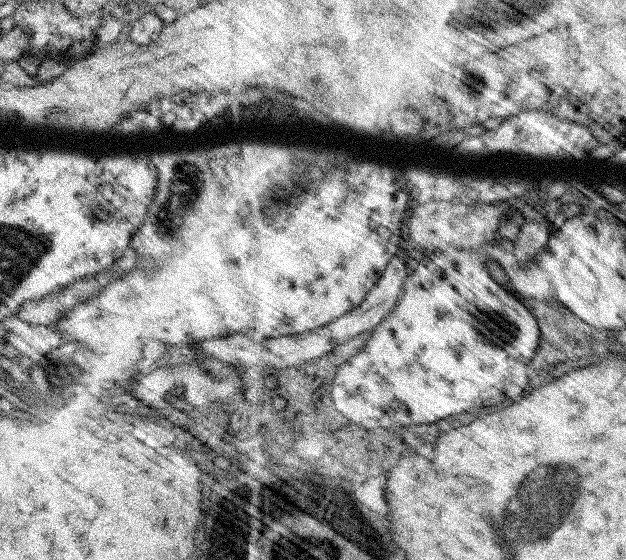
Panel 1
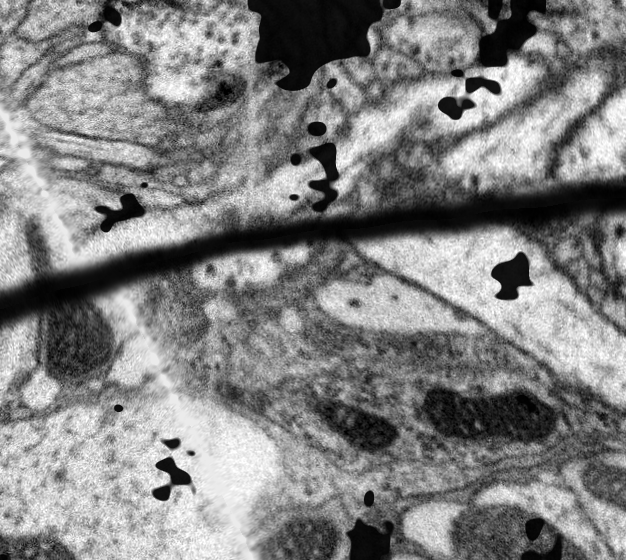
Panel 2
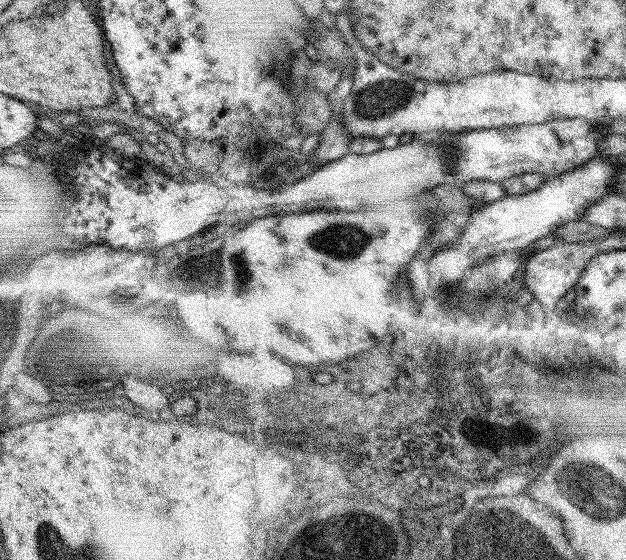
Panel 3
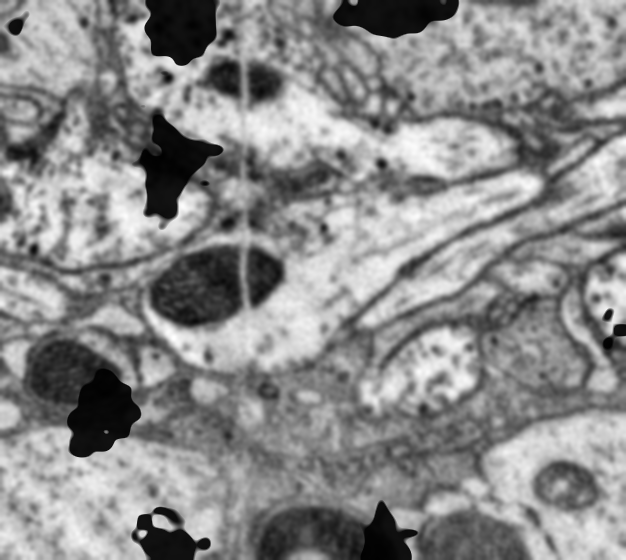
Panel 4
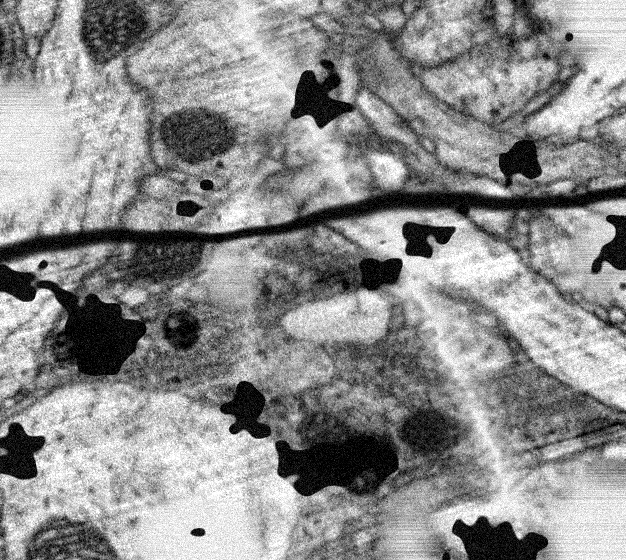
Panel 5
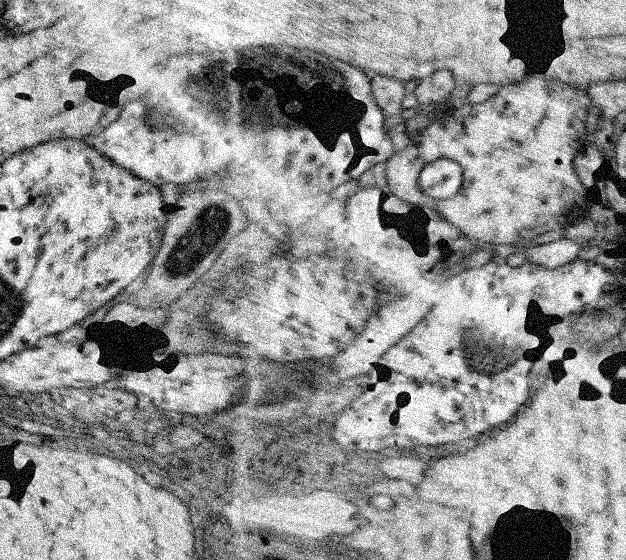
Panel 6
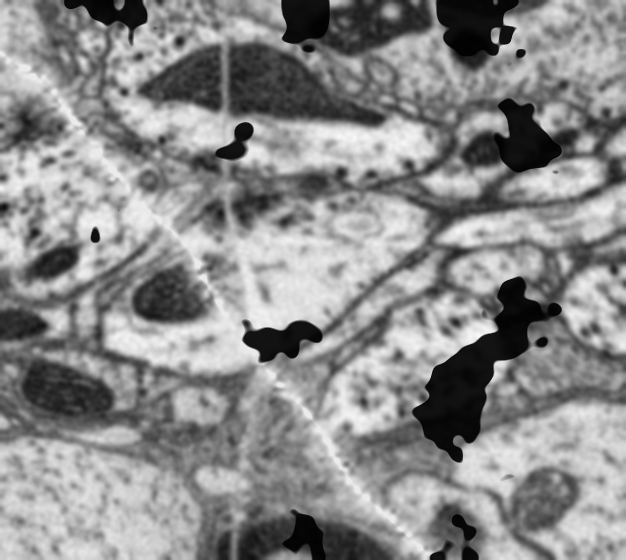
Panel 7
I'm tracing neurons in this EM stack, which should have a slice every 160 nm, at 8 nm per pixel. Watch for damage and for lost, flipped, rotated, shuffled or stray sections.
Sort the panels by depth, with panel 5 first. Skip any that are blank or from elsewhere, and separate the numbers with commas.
5, 2, 3, 4, 7, 1, 6

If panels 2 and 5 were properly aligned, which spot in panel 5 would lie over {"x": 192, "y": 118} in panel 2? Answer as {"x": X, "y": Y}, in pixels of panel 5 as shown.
{"x": 197, "y": 118}

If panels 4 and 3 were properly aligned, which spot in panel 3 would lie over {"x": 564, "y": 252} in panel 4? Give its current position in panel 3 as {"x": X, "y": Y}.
{"x": 556, "y": 251}

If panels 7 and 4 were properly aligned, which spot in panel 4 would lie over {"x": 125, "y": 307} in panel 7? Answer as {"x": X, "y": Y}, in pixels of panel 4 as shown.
{"x": 131, "y": 304}

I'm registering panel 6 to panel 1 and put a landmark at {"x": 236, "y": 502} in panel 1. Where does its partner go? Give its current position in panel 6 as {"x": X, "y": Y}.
{"x": 225, "y": 539}

